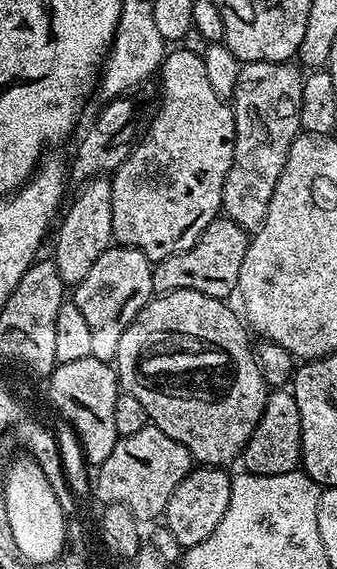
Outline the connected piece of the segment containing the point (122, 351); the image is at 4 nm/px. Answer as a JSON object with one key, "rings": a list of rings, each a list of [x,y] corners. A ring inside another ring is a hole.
{"rings":[[[178,289],[152,296],[151,300],[147,302],[147,306],[137,315],[137,319],[133,319],[133,323],[129,323],[129,327],[125,327],[125,335],[121,335],[121,344],[117,347],[117,355],[113,362],[113,368],[119,375],[122,392],[133,395],[133,399],[138,399],[141,407],[145,407],[148,422],[156,425],[161,431],[165,431],[165,435],[169,435],[169,439],[180,441],[191,452],[192,458],[203,467],[227,467],[230,466],[229,463],[234,457],[236,460],[242,454],[245,443],[249,443],[249,435],[253,435],[253,431],[261,419],[261,411],[265,407],[265,399],[269,392],[267,380],[263,378],[259,370],[259,358],[256,350],[253,345],[251,349],[251,341],[247,338],[248,326],[245,324],[244,318],[236,310],[235,314],[227,304],[226,300],[201,295],[201,291],[192,289]]]}

